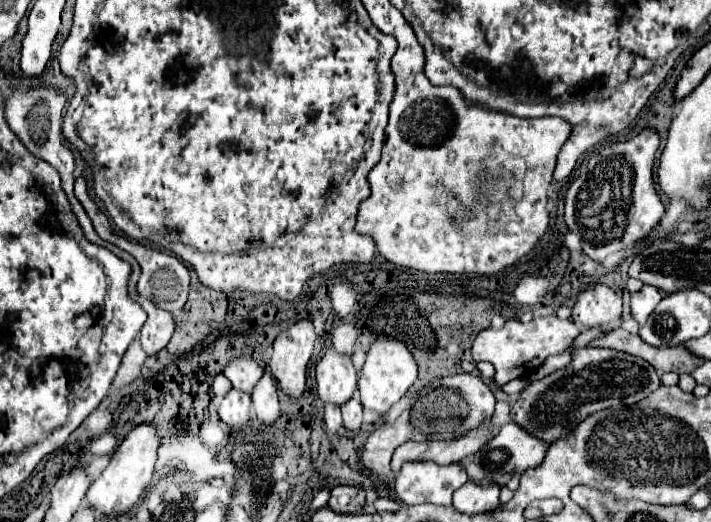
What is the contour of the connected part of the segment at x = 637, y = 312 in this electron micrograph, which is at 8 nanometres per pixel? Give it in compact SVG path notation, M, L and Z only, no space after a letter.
M644 285L640 291L632 293L632 317L644 325L648 315L654 311L654 307L660 303L662 291L658 291L652 285Z

